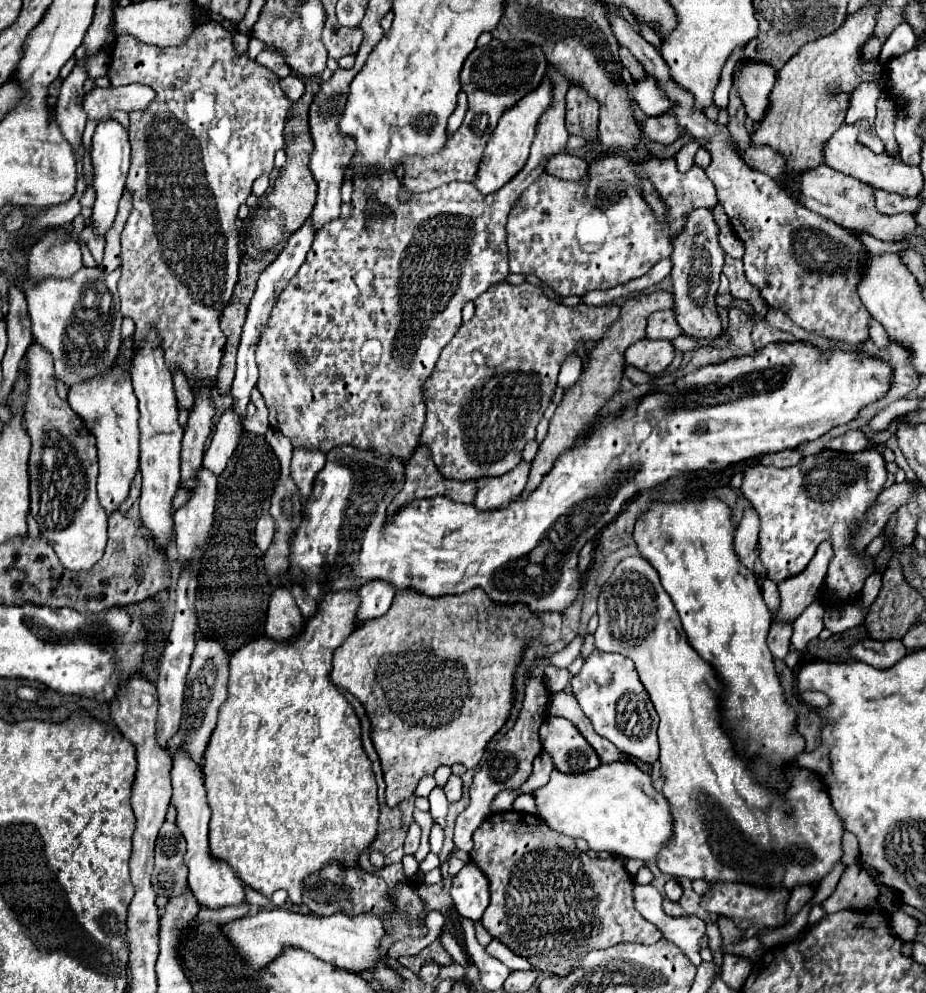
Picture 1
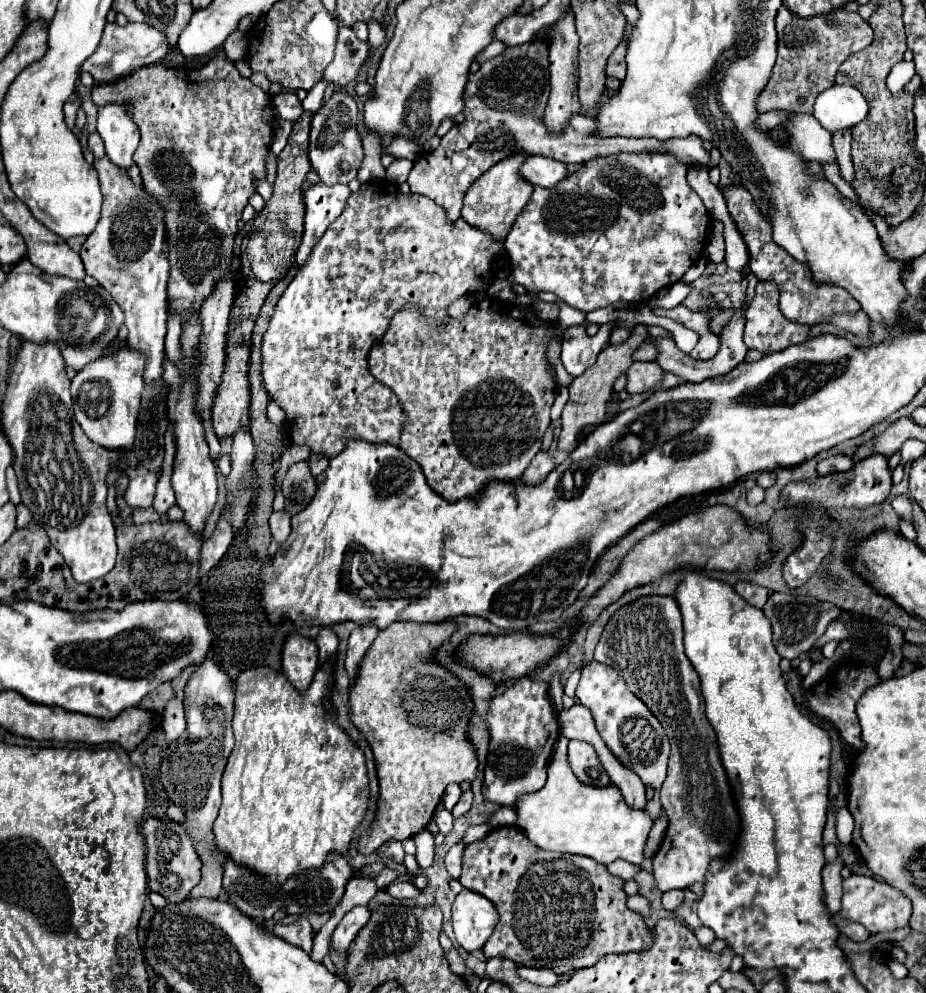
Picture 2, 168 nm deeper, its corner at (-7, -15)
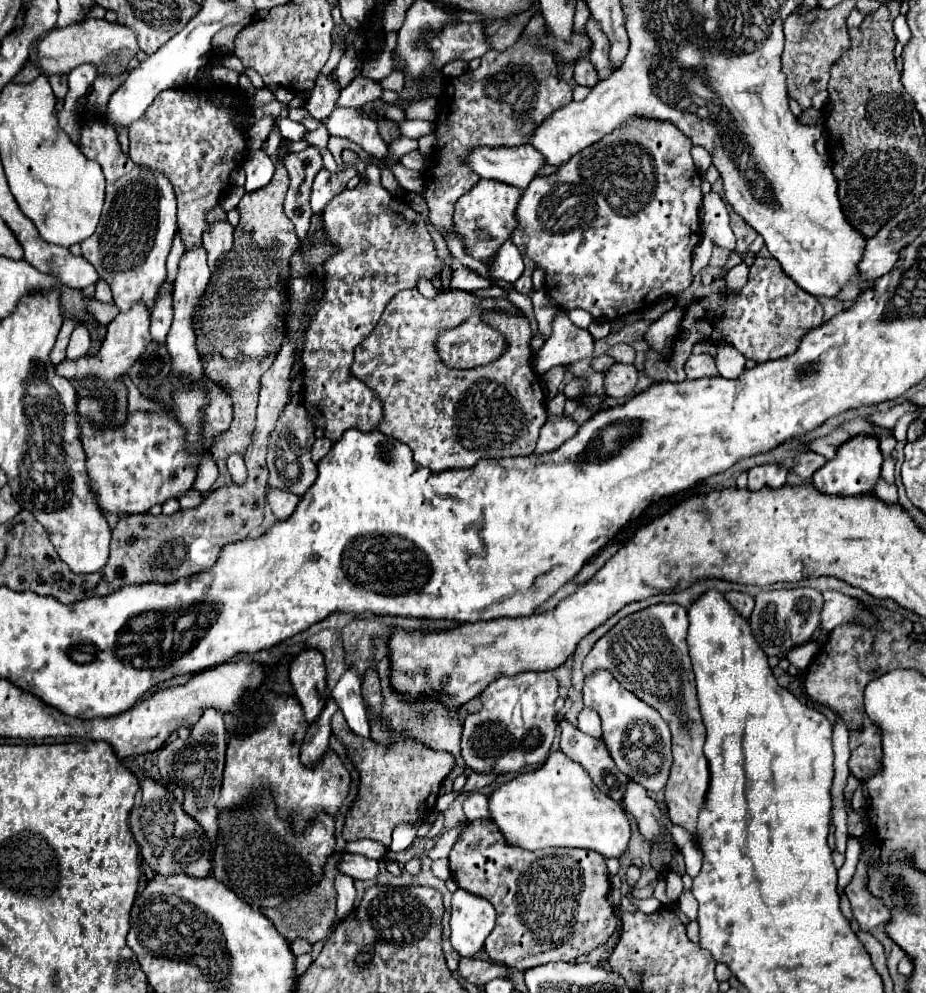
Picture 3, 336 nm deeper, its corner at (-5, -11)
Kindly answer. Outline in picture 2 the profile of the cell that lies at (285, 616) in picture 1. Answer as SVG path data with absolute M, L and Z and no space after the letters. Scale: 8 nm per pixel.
M294 632L282 650L282 672L292 682L294 688L306 692L312 682L312 676L318 670L318 646L314 640L308 640Z

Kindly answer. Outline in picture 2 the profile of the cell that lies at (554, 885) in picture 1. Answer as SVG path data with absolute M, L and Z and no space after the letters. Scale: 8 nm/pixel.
M514 826L492 828L482 840L466 846L460 882L464 888L486 896L500 912L500 922L482 948L486 958L504 956L514 960L518 966L528 964L550 968L556 974L572 974L596 964L606 954L642 950L652 944L652 930L644 924L640 914L626 906L626 892L622 890L624 880L612 876L604 864L592 858L544 852L532 846L532 842Z

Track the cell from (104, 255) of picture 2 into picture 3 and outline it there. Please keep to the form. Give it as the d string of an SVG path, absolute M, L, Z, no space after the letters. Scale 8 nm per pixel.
M100 118L82 120L82 140L80 140L82 152L90 160L96 160L106 176L106 202L102 208L102 216L96 232L80 244L82 256L96 268L98 276L110 284L114 294L114 304L120 308L120 312L128 312L134 304L144 304L148 312L152 312L160 286L166 280L166 258L170 254L172 240L176 234L176 196L172 184L164 174L146 170L134 164L126 154L122 154L114 128L102 122L104 120Z

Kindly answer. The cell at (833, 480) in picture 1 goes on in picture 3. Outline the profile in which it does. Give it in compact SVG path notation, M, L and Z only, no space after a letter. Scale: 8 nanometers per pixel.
M856 436L842 444L838 448L836 458L828 460L820 470L814 472L812 482L822 494L832 494L832 496L862 496L862 494L872 494L876 488L876 482L880 478L880 468L882 468L882 452L878 438L874 436Z

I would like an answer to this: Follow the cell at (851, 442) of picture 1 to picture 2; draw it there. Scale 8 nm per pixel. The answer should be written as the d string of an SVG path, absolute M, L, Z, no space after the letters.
M838 454L838 456L830 456L826 460L820 460L818 466L816 466L816 472L818 472L818 476L828 476L828 474L834 474L834 472L844 472L852 466L854 466L854 462L848 460L848 456Z

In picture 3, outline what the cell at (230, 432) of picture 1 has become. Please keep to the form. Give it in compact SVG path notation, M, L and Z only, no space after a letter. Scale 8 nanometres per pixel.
M234 454L234 456L230 456L228 458L228 462L226 462L226 466L228 466L228 470L230 470L230 476L232 476L232 480L234 482L244 482L246 480L246 466L244 466L244 456L240 456L240 454Z

